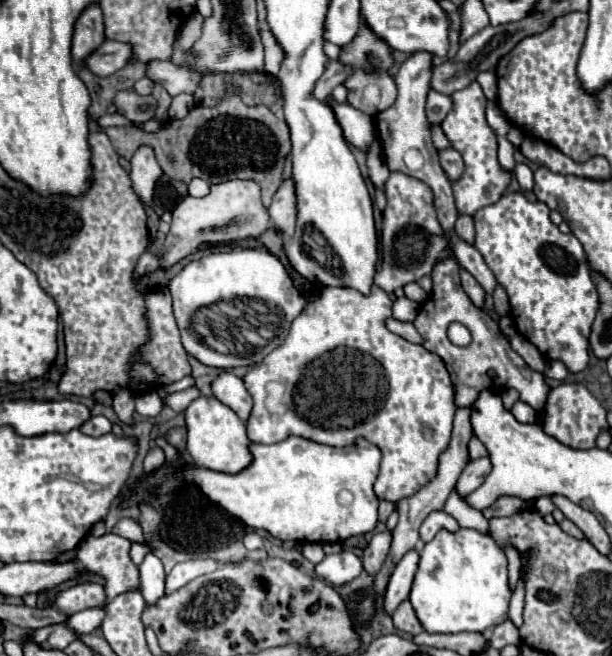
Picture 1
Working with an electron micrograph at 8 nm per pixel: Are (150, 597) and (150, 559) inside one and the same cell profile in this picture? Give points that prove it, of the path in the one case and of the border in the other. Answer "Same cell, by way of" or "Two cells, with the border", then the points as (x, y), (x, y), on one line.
Same cell, by way of (150, 578)

